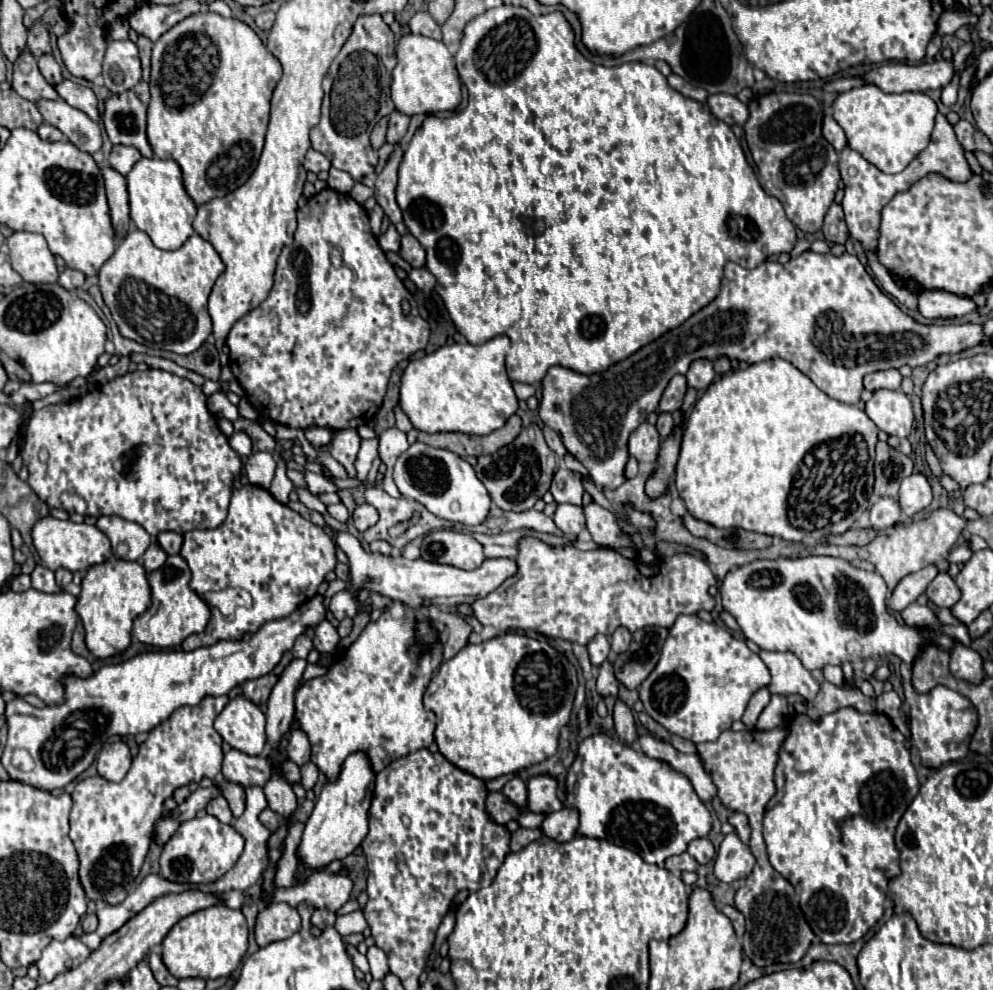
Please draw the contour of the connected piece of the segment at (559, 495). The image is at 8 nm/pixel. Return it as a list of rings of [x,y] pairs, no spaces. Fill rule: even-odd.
[[[560,467],[554,475],[552,487],[550,487],[556,503],[572,503],[572,505],[582,505],[582,495],[584,495],[584,487],[582,487],[582,479],[578,473]]]

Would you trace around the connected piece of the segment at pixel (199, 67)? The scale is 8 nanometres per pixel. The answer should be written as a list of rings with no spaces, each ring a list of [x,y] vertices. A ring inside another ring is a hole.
[[[198,11],[186,19],[182,19],[180,23],[176,23],[172,29],[168,29],[152,47],[152,75],[150,75],[150,105],[148,105],[148,141],[154,149],[154,155],[160,159],[174,159],[180,167],[182,167],[182,175],[184,175],[184,187],[188,191],[188,195],[196,201],[196,205],[206,203],[214,197],[224,197],[226,193],[238,189],[256,169],[256,163],[260,159],[262,147],[264,147],[264,135],[266,135],[266,127],[268,127],[268,117],[270,117],[270,99],[272,99],[272,91],[276,87],[276,83],[282,77],[282,65],[280,61],[266,49],[266,45],[262,43],[262,39],[254,33],[254,29],[250,29],[246,23],[242,23],[240,19],[226,19],[214,11]]]

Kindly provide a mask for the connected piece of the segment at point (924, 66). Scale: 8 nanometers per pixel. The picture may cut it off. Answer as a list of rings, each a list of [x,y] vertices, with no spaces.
[[[946,59],[932,63],[890,63],[868,71],[864,77],[886,93],[928,91],[946,87],[954,77],[954,65]]]

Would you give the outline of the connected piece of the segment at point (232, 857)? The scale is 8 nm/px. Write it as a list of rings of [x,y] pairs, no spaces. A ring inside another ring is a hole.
[[[212,815],[194,817],[190,821],[184,821],[170,837],[170,841],[162,847],[160,877],[166,881],[190,883],[190,885],[212,883],[220,877],[220,873],[224,875],[234,867],[234,861],[238,861],[242,849],[244,849],[244,839],[232,825],[224,825]]]

